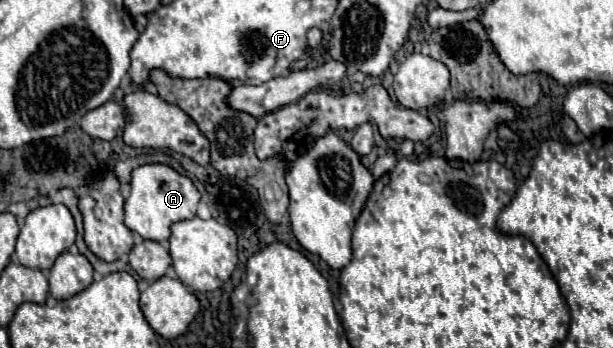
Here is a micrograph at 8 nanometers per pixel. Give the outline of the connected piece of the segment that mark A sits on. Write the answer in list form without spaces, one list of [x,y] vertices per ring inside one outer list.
[[[143,164],[131,172],[131,192],[125,200],[125,226],[131,232],[137,232],[145,240],[165,242],[171,234],[171,222],[189,220],[197,212],[199,190],[195,184],[173,170],[167,164]]]

